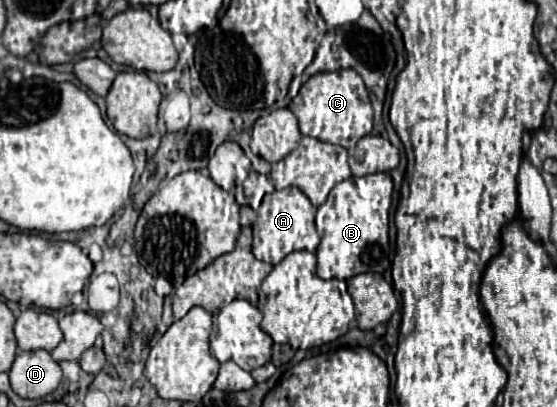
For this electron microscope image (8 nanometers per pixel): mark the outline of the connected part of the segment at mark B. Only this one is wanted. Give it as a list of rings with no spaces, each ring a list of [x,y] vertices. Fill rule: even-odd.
[[[389,174],[351,176],[339,182],[323,206],[319,206],[315,224],[321,244],[317,246],[317,274],[325,280],[349,280],[361,272],[385,272],[389,260],[389,208],[393,200],[393,180]]]

